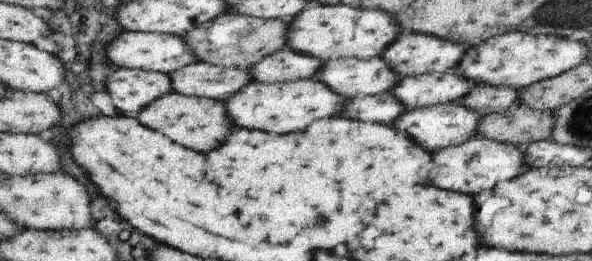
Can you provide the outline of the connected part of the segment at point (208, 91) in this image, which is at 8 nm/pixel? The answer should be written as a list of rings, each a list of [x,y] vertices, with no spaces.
[[[199,60],[169,74],[173,91],[222,101],[254,80],[249,69],[220,67]]]

